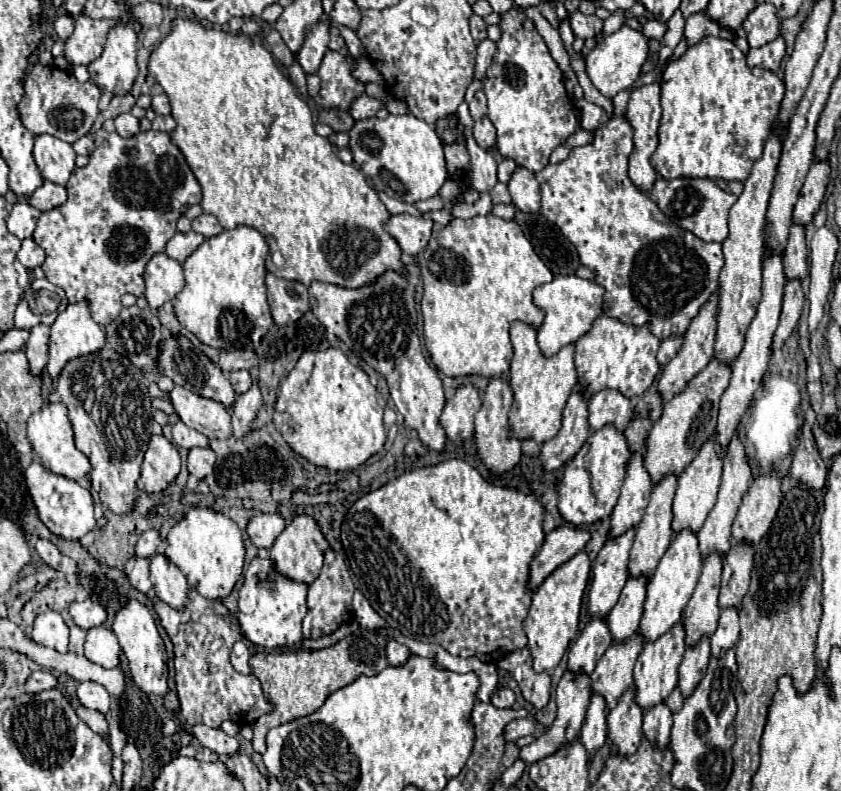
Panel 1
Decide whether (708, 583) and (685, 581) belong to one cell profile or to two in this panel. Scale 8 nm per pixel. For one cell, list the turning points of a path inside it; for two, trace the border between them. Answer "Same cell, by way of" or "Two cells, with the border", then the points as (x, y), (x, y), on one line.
Two cells, with the border (682, 619), (682, 613), (687, 607), (697, 582), (701, 577), (704, 557)

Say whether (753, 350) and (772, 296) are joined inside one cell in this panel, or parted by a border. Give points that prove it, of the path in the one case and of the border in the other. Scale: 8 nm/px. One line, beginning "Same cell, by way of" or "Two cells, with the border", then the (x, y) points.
Same cell, by way of (757, 322)

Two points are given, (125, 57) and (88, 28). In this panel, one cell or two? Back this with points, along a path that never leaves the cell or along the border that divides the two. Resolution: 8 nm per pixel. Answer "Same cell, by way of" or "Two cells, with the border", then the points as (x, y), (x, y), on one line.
Two cells, with the border (88, 67), (91, 65), (91, 62), (97, 60), (103, 53), (109, 32), (124, 21)

